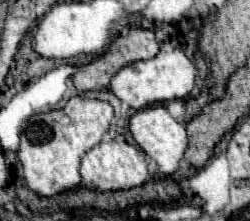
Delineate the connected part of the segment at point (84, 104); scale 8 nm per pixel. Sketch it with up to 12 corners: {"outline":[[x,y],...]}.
{"outline":[[71,97],[33,115],[17,151],[27,187],[81,187],[79,161],[101,143],[109,103]]}

